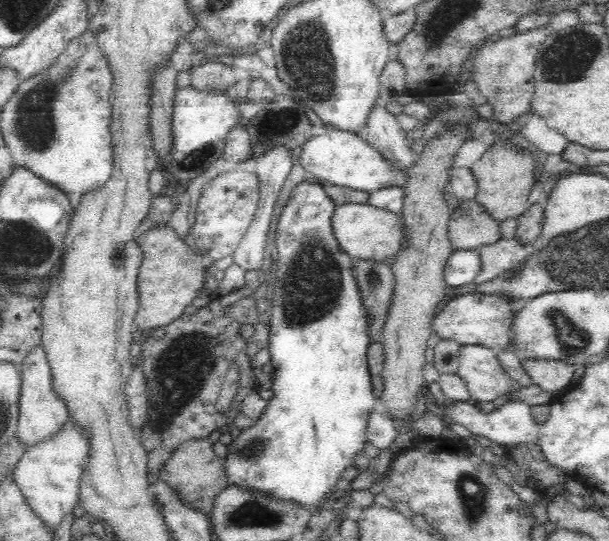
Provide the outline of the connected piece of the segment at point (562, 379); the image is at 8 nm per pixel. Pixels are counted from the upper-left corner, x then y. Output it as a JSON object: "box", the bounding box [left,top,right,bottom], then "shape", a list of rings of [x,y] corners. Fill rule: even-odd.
{"box":[522,359,575,393],"shape":[[[525,359],[522,366],[525,373],[531,377],[532,384],[549,393],[563,390],[570,382],[575,383],[575,366],[562,361]]]}

